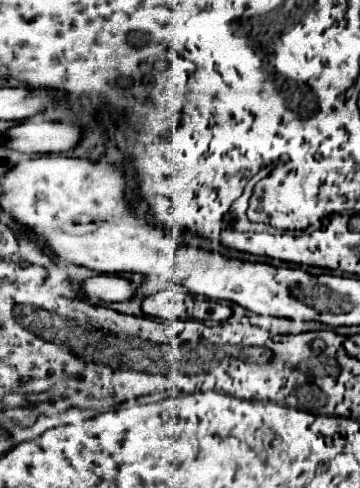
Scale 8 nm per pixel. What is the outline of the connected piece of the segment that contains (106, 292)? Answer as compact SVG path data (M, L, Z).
M97 275L83 283L83 293L99 301L129 301L135 297L135 285L129 279L115 275Z

